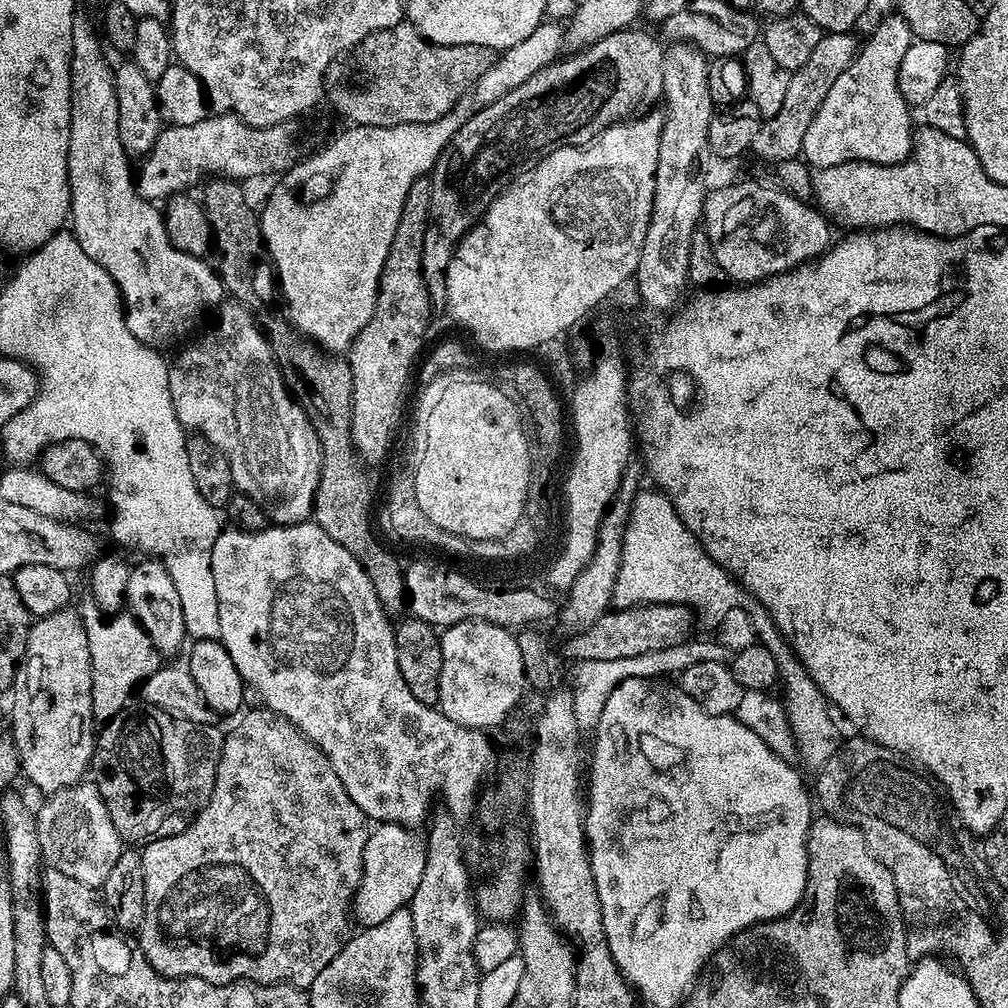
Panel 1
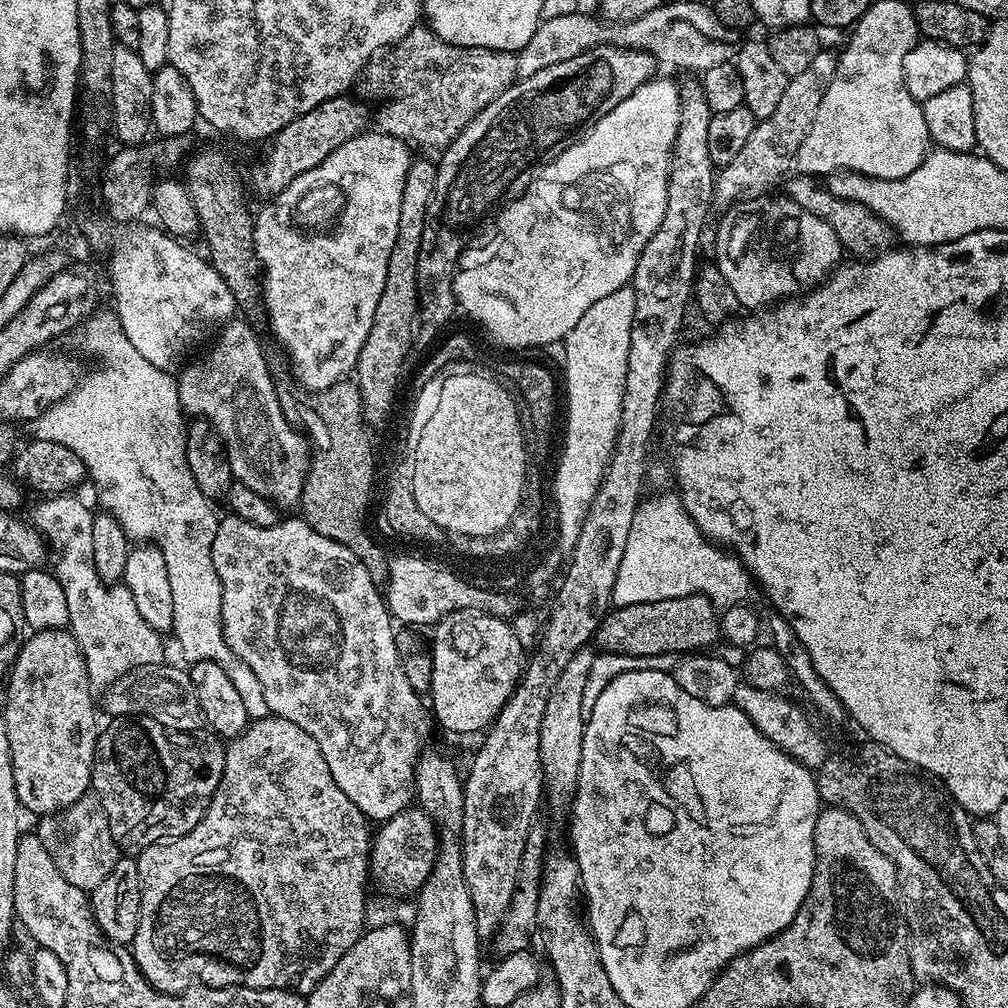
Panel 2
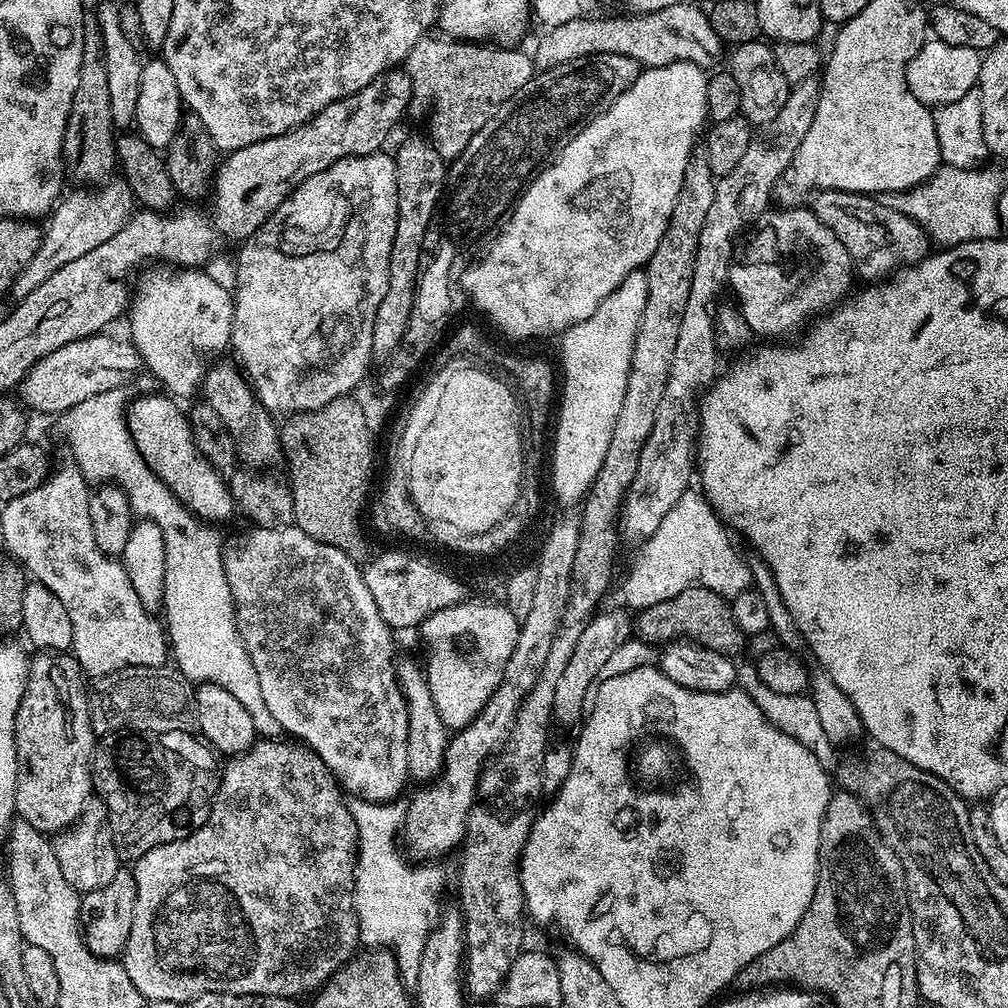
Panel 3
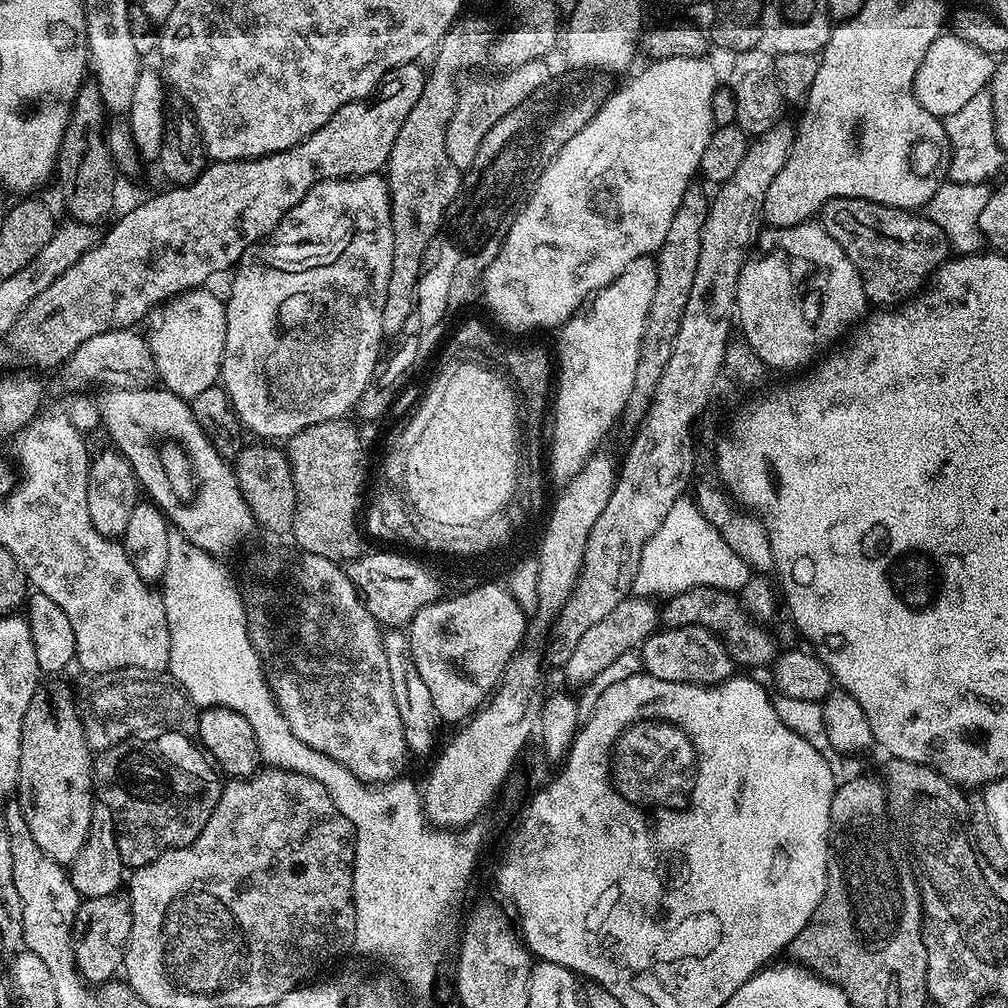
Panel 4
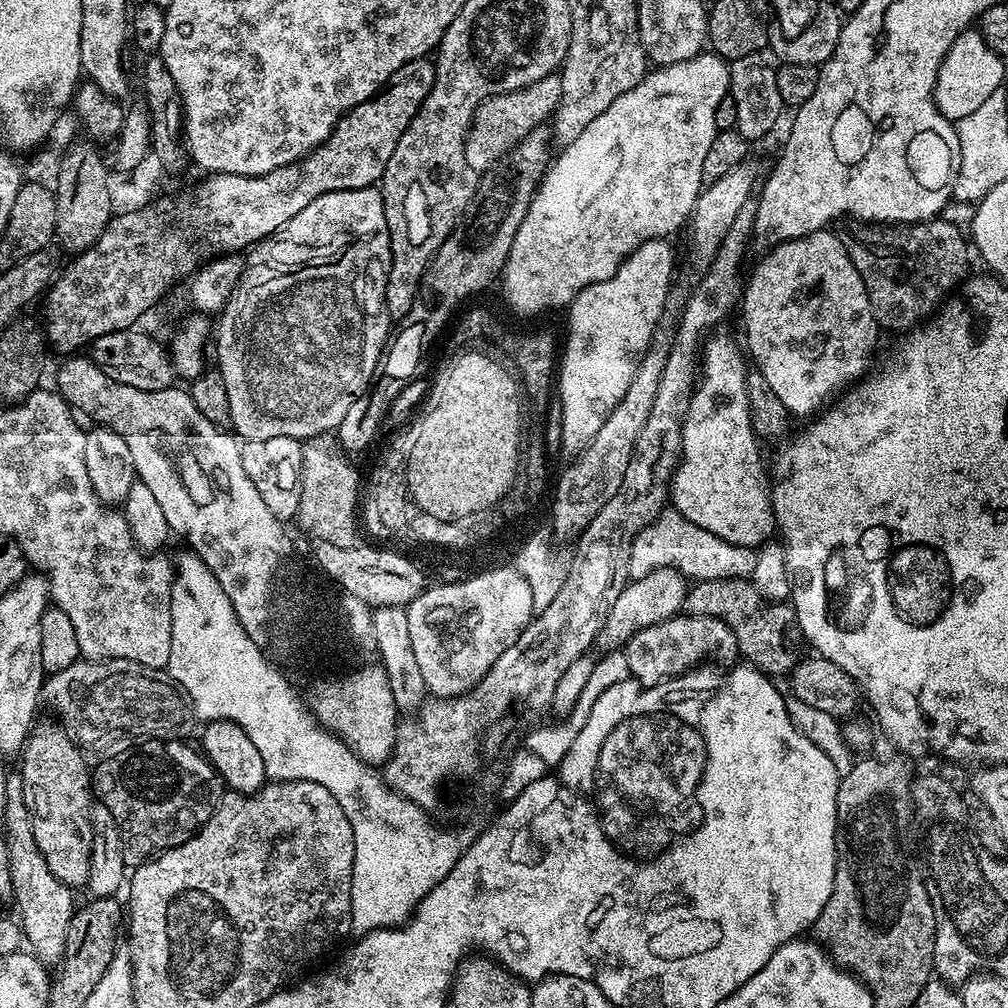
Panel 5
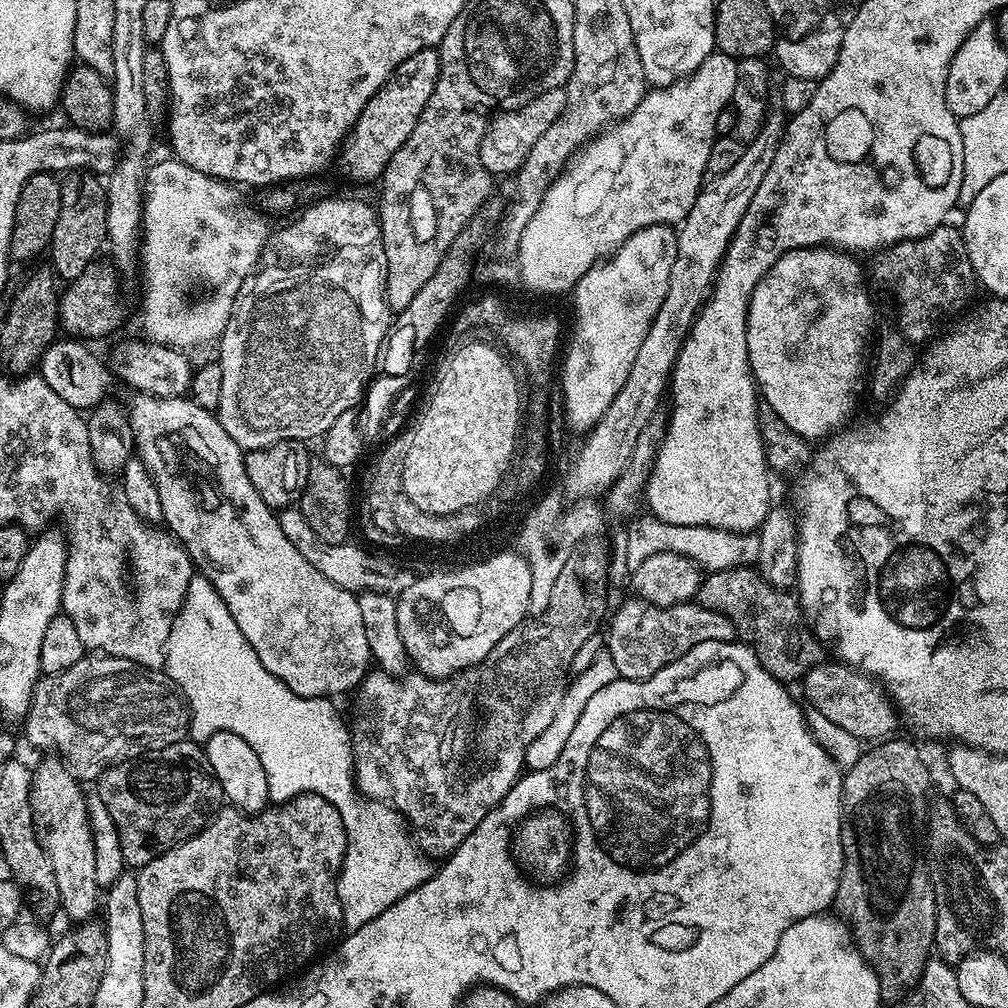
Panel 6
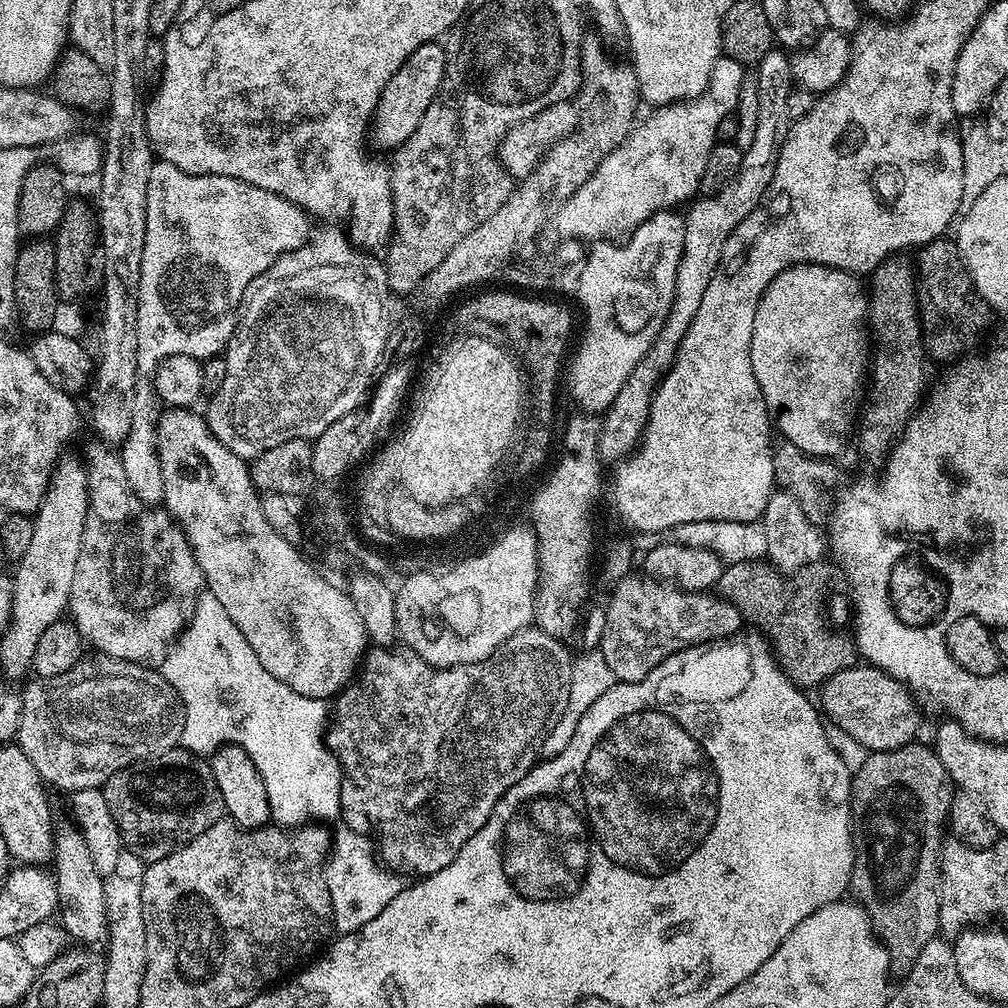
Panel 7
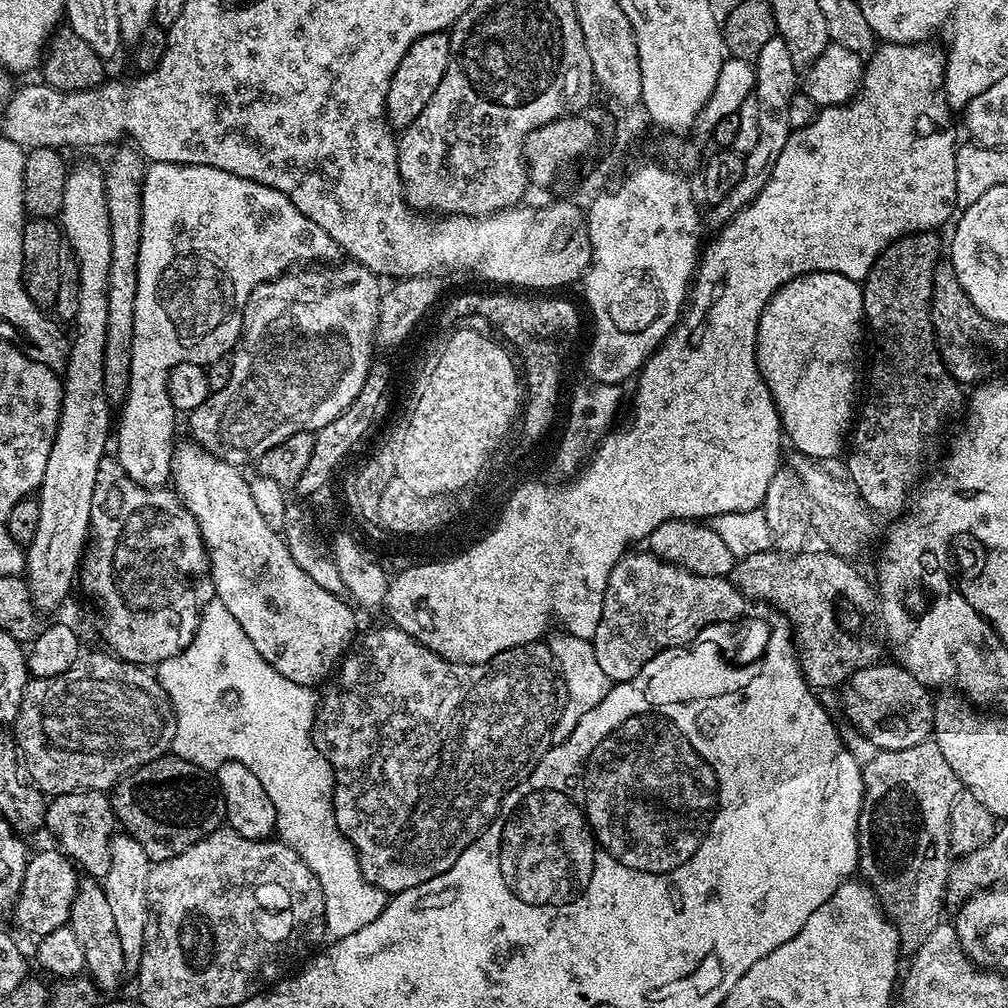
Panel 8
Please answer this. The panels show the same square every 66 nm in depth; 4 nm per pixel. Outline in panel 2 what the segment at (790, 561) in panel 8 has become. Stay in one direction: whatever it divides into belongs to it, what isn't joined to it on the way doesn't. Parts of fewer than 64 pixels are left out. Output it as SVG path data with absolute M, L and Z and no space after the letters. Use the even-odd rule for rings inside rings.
M690 594L682 598L666 598L662 602L638 602L630 606L613 607L600 623L594 644L600 652L621 652L627 656L672 656L677 654L676 652L696 654L701 650L711 649L720 639L718 609L710 602L710 598L700 594Z

